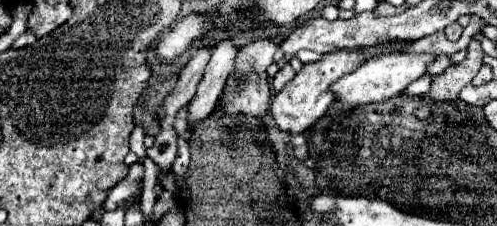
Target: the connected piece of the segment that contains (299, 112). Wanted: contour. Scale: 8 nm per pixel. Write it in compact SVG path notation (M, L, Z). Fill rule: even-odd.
M337 49L331 53L325 53L319 61L305 63L303 69L271 101L271 115L277 123L277 127L287 133L303 133L319 117L323 117L325 111L329 109L329 105L335 101L335 93L331 91L331 85L339 77L343 77L343 75L355 71L359 65L363 65L363 61L367 59L365 51L367 49Z

